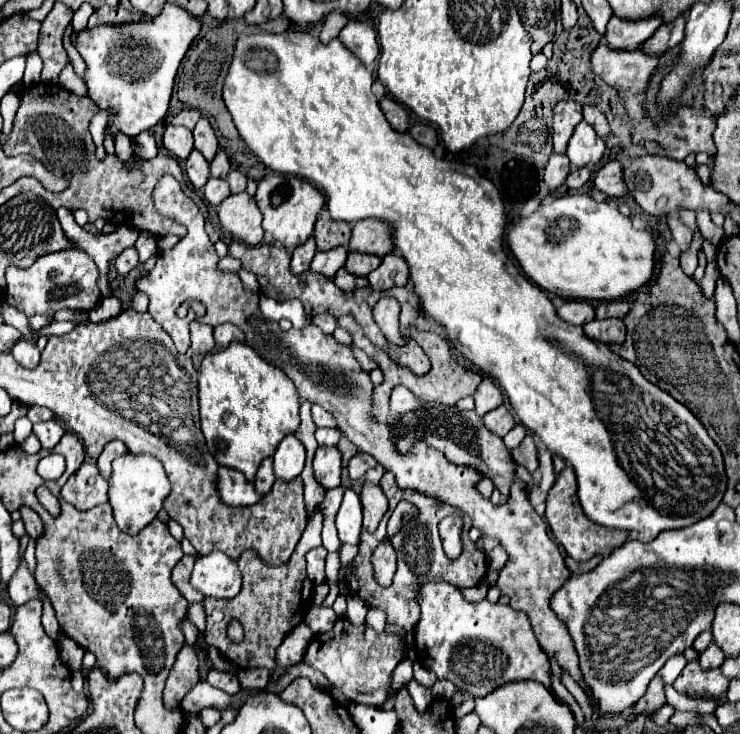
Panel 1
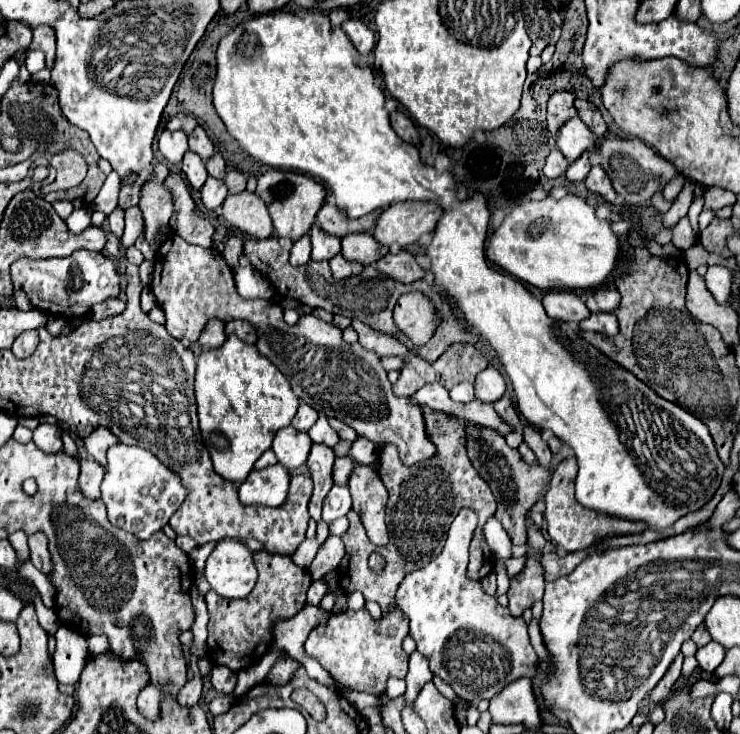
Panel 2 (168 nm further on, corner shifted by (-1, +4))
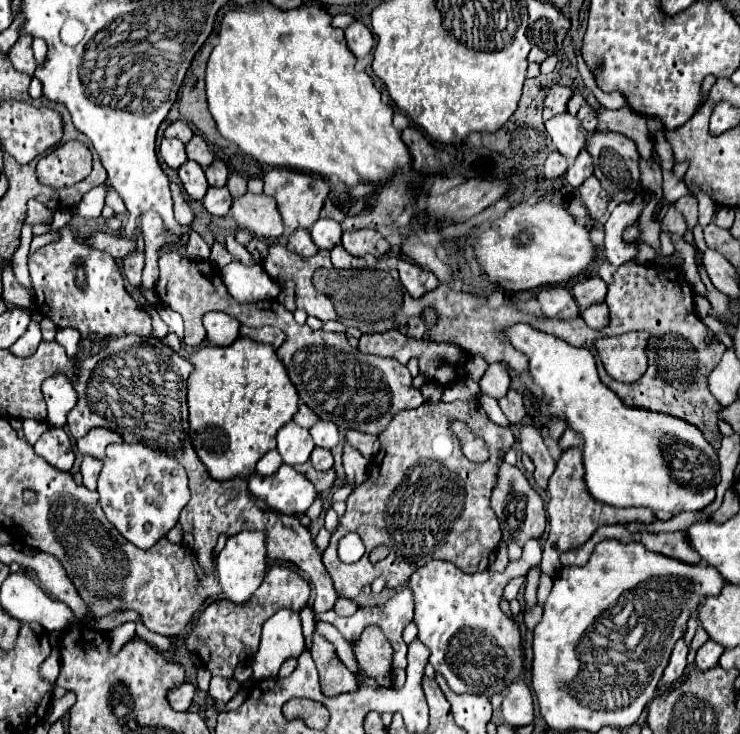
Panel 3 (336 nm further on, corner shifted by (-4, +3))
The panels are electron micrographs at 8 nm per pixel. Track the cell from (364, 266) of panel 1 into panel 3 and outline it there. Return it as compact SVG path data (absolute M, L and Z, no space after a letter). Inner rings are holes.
M376 230L344 232L344 236L342 236L342 246L344 246L352 256L358 256L358 258L374 256L376 260L382 258L382 256L390 250L388 240L384 240L384 238L380 236L380 232L376 232Z

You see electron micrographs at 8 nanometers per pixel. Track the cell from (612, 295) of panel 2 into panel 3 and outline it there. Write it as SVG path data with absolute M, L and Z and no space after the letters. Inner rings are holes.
M592 276L592 278L584 278L576 282L572 288L572 294L576 302L580 304L580 310L586 310L588 306L602 304L606 298L606 290L608 290L606 282L600 276Z

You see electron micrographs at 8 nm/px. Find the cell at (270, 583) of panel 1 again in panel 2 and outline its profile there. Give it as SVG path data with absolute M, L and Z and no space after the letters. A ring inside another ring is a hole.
M259 551L255 553L255 565L259 579L247 599L223 599L215 595L215 591L205 595L207 609L211 611L207 657L213 661L213 665L225 665L231 667L231 671L241 671L243 667L255 665L269 651L271 625L277 619L293 617L305 607L305 593L313 581L311 575L297 567L287 555Z

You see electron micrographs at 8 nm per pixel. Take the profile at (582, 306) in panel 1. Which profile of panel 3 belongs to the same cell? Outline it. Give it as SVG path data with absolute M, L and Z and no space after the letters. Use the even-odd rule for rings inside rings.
M560 286L554 288L544 288L538 292L538 302L542 306L542 312L546 318L560 318L560 320L570 320L580 316L580 308L574 300L574 296Z

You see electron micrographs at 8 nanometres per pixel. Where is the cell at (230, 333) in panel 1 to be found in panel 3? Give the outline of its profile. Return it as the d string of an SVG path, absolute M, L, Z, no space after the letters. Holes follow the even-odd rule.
M242 326L240 336L250 338L254 342L266 342L274 348L278 348L284 342L284 332L280 332L278 328L248 328L248 326Z

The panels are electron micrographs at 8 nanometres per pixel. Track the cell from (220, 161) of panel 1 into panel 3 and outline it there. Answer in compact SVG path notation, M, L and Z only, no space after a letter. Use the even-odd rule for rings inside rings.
M214 160L208 168L206 168L206 178L210 186L224 186L226 178L228 178L228 168L222 160Z

